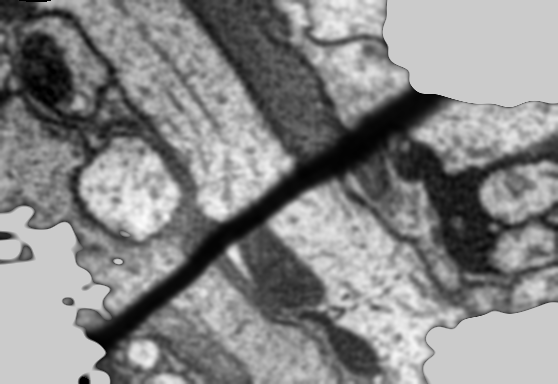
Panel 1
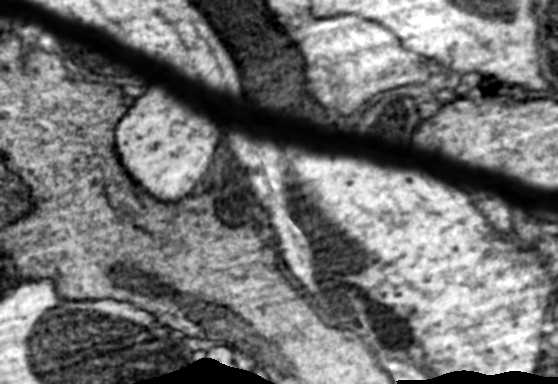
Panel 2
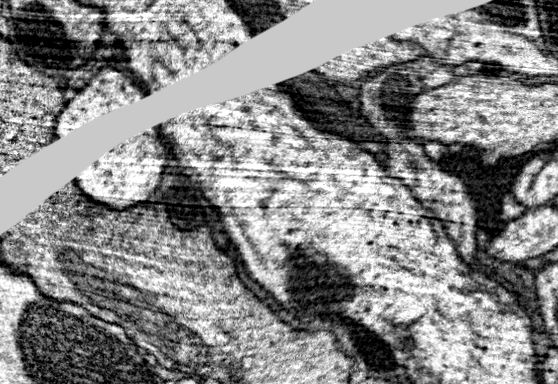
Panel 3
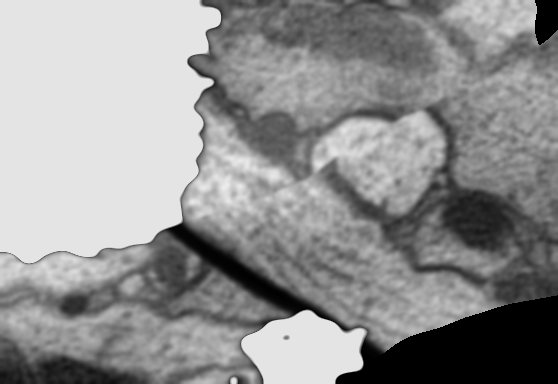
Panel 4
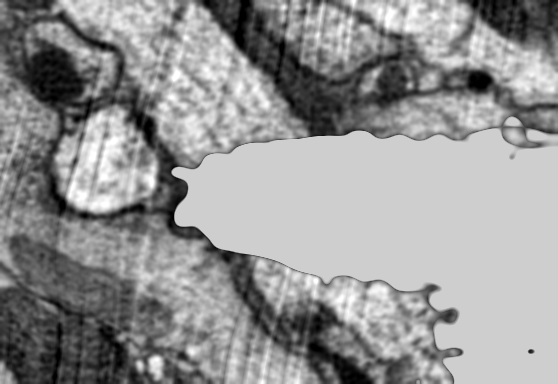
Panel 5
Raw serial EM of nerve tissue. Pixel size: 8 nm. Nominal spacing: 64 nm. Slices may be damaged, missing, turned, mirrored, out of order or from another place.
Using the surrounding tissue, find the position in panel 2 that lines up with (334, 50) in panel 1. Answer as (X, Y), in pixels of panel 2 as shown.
(327, 29)

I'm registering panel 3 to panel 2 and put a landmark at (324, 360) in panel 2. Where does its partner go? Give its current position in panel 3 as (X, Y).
(293, 362)

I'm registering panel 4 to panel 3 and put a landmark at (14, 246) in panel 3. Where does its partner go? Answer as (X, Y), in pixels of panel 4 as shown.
(464, 48)

